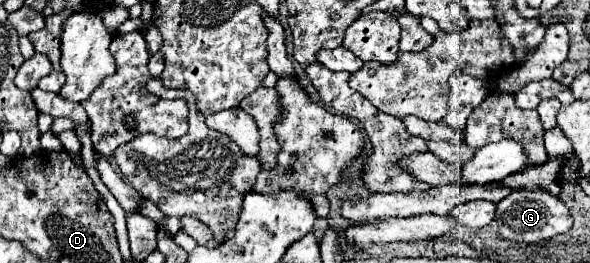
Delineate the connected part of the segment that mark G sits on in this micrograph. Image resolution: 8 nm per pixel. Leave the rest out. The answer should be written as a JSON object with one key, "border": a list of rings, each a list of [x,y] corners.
{"border":[[[516,189],[496,205],[496,225],[502,239],[518,243],[540,243],[548,241],[558,233],[566,233],[572,227],[568,207],[552,193],[544,189]]]}

